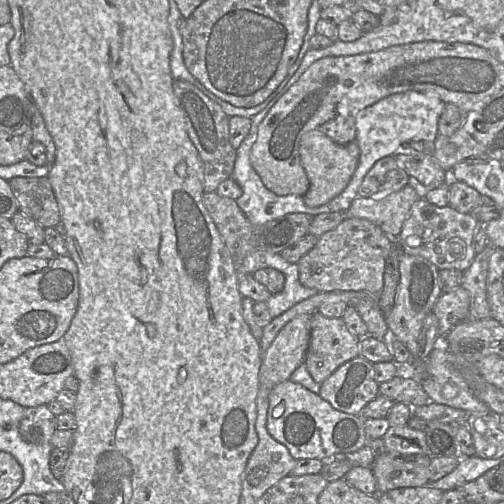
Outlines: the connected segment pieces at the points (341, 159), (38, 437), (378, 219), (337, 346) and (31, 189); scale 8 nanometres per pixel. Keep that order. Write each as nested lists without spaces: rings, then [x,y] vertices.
[[[314,130],[302,137],[299,153],[310,182],[309,190],[304,195],[305,204],[318,207],[340,195],[349,185],[359,163],[360,148],[356,141],[338,145],[322,132]]]
[[[46,405],[26,408],[18,426],[21,438],[31,444],[50,444],[56,429],[56,417]]]
[[[410,183],[386,196],[355,198],[347,216],[369,220],[391,239],[397,239],[412,205],[419,198],[423,198],[423,191],[414,183]]]
[[[319,313],[311,316],[311,331],[304,364],[310,375],[322,384],[337,368],[360,355],[360,337],[352,333],[342,318],[327,318]]]
[[[15,177],[8,181],[19,211],[43,228],[61,222],[60,209],[47,177]]]

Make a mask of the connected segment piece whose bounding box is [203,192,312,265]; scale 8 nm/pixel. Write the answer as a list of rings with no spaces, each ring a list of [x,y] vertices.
[[[204,192],[203,203],[237,265],[241,265],[244,258],[253,252],[282,252],[308,234],[312,220],[312,217],[305,213],[290,213],[258,226],[247,219],[234,199],[219,196],[216,192]]]

